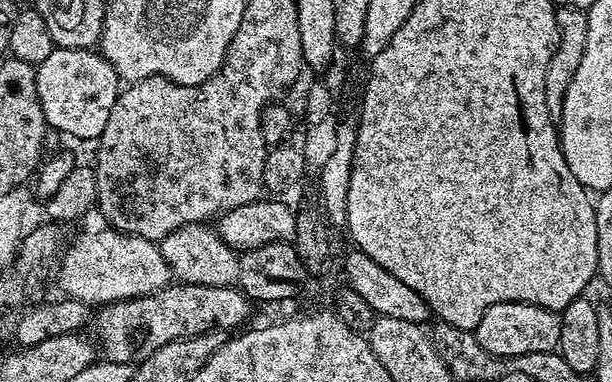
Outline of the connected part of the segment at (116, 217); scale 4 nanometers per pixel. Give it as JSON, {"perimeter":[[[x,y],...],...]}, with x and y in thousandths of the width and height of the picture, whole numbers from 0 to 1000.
{"perimeter":[[[374,118],[368,134],[366,168],[374,173],[373,152],[381,152],[381,162],[387,162],[387,173],[381,173],[381,183],[356,183],[330,220],[296,223],[271,196],[253,196],[219,215],[204,230],[208,236],[199,233],[193,243],[188,275],[181,283],[181,298],[175,309],[175,327],[158,366],[162,387],[158,414],[155,424],[152,421],[155,518],[162,529],[162,545],[170,571],[176,579],[173,584],[183,599],[191,602],[193,610],[217,613],[240,626],[243,634],[258,636],[279,605],[286,605],[296,592],[340,579],[342,568],[346,573],[377,545],[395,542],[397,534],[425,521],[431,500],[430,461],[440,395],[426,346],[426,291],[436,264],[461,254],[466,236],[461,225],[433,225],[433,204],[400,204],[400,173],[407,173],[407,183],[420,183],[420,173],[426,173],[426,183],[453,183],[453,162],[446,162],[446,141],[453,141],[453,131],[440,131],[440,120],[433,120],[433,131],[426,131],[426,141],[420,141],[420,152],[413,152],[413,141],[407,141],[407,120],[387,120],[387,141],[381,141],[381,123]]]}

